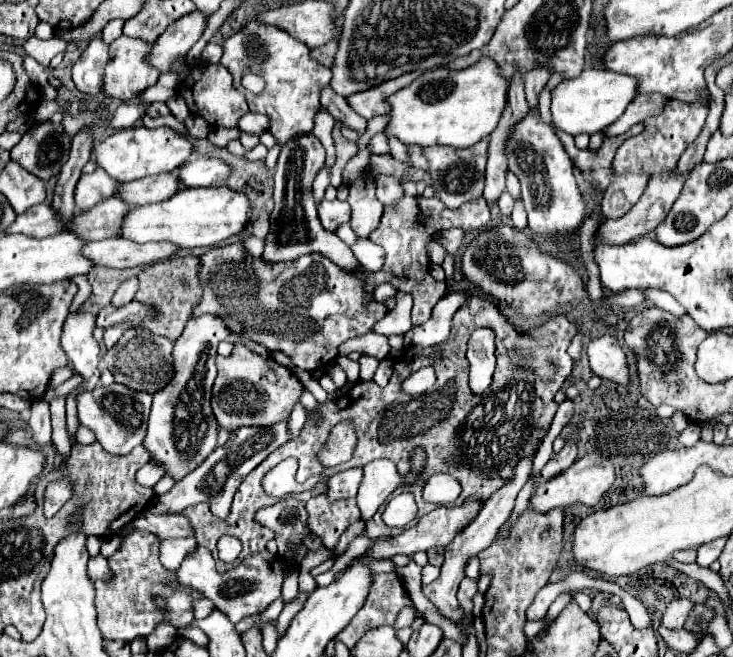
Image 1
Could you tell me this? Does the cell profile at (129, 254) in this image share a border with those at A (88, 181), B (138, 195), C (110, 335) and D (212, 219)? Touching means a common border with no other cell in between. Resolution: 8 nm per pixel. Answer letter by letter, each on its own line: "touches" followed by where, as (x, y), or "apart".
A: apart
B: apart
C: apart
D: touches (148, 241)

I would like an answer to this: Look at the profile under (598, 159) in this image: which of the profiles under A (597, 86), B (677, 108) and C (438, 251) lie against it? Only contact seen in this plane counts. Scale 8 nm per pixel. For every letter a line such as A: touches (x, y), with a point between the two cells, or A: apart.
A: touches (565, 131)
B: touches (622, 144)
C: apart

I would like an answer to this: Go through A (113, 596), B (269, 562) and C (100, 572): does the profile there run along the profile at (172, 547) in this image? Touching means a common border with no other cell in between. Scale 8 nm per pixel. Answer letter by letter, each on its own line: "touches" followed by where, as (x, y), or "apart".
A: touches (160, 561)
B: touches (180, 563)
C: apart

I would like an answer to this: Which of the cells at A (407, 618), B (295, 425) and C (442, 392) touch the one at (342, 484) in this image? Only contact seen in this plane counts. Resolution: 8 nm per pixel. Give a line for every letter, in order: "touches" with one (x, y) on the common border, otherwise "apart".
A: apart
B: apart
C: touches (346, 469)

